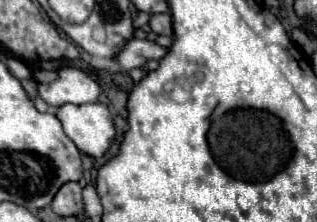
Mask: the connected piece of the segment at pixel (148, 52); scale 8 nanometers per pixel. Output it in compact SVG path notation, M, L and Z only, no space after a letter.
M133 38L127 42L127 46L123 48L123 52L117 56L117 62L125 68L125 70L133 70L133 68L141 68L147 64L147 60L161 60L165 54L169 52L169 48L159 46L153 40L139 40Z

